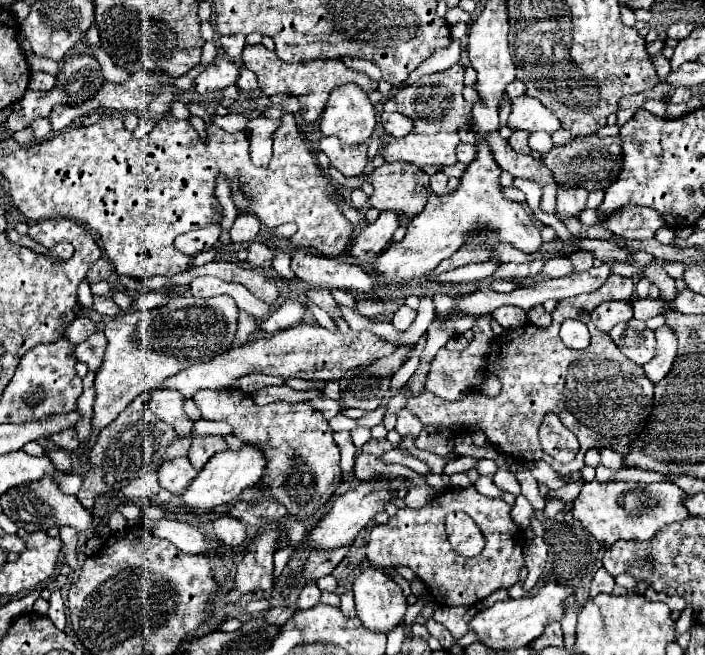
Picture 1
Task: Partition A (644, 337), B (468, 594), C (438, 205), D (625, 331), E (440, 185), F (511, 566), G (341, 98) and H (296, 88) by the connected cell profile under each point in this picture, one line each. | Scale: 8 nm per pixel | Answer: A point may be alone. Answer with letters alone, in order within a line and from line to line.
A D
B F
C
E
G
H

